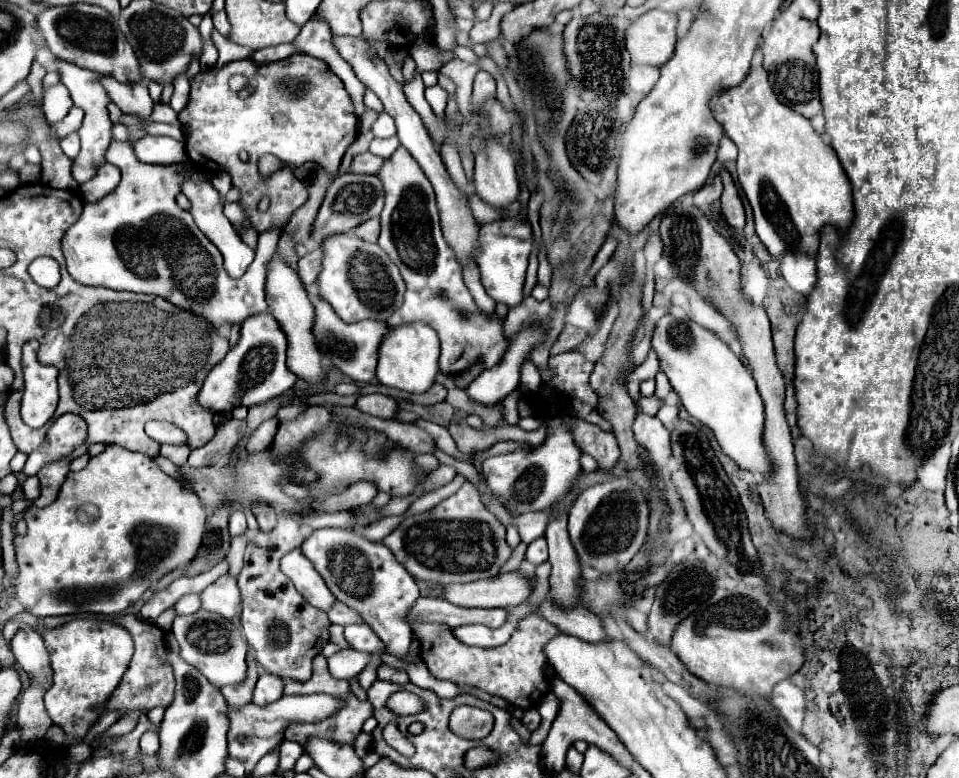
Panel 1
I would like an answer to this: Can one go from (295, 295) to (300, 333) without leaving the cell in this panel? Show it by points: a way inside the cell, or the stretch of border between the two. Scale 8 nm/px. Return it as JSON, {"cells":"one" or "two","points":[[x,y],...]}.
{"cells":"one","points":[[302,314]]}

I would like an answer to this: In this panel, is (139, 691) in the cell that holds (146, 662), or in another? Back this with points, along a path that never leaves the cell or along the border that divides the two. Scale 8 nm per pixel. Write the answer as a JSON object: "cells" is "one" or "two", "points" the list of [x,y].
{"cells":"one","points":[[136,678]]}

